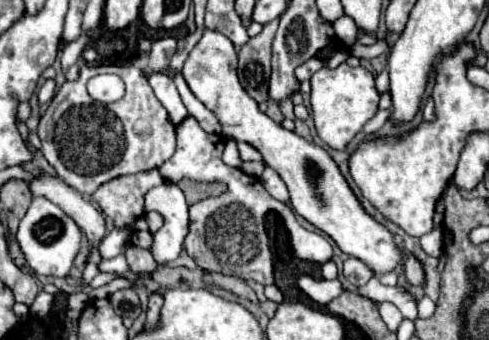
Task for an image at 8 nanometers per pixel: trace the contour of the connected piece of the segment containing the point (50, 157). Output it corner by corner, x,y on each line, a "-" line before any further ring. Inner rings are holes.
80,60
78,80
64,82
58,88
46,114
40,118
38,136
42,140
42,154
56,170
56,174
82,194
94,194
98,186
102,186
112,178
160,168
162,162
166,162
170,154
174,154
176,146
176,128
168,120
168,114
162,108
162,104
154,98
154,92
150,90
148,78
142,68
134,64
112,66
112,68
90,68
84,60
-
104,72
112,72
124,78
126,94
122,96
122,100
112,104
102,104
90,98
90,94
86,92
86,82
92,76
-
62,116
72,116
72,118
78,116
76,124
78,128
76,132
70,130
70,136
58,134

